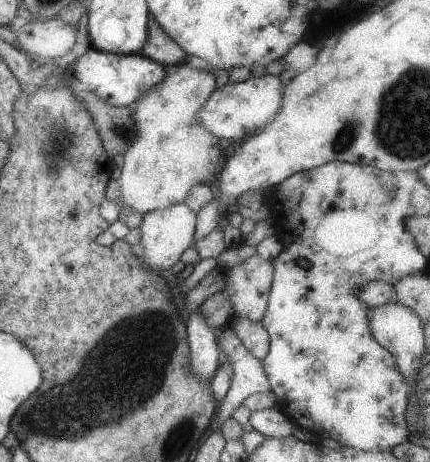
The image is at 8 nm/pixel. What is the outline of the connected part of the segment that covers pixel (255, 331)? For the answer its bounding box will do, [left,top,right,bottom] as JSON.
[232,317,270,359]

